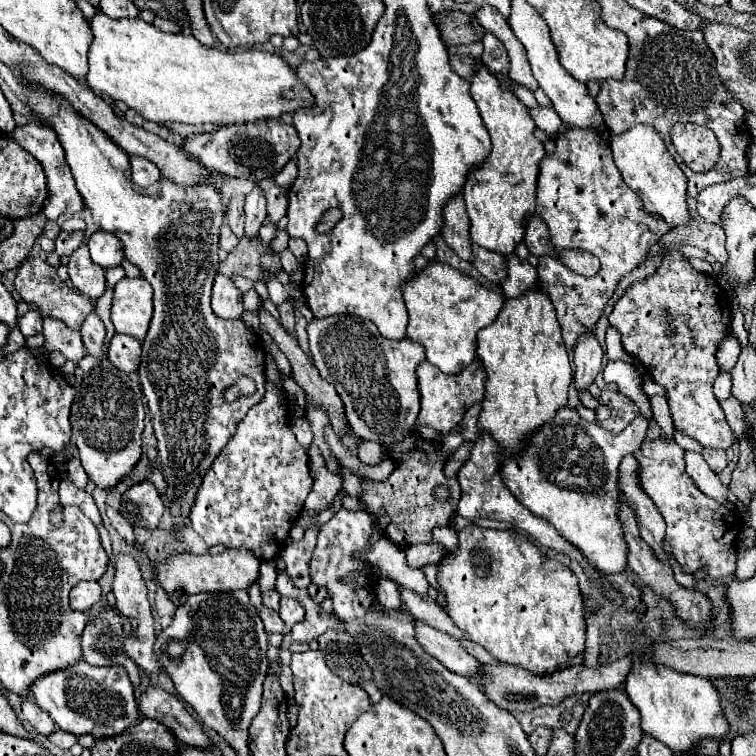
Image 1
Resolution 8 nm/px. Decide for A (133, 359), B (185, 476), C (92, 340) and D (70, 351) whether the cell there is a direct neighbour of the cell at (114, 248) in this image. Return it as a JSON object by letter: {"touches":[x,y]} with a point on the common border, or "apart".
{"A":"apart","B":{"touches":[117,239]},"C":"apart","D":"apart"}

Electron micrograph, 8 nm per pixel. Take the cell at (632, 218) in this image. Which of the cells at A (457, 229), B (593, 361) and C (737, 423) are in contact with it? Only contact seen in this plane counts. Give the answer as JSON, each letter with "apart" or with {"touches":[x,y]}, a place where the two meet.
{"A":"apart","B":{"touches":[578,339]},"C":"apart"}

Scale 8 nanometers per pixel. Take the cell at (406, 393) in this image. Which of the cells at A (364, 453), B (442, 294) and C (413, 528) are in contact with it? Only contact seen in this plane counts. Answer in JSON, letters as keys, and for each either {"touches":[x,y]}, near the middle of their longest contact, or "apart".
{"A":{"touches":[373,441]},"B":{"touches":[419,343]},"C":{"touches":[398,441]}}

